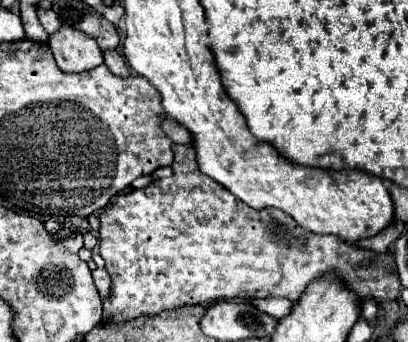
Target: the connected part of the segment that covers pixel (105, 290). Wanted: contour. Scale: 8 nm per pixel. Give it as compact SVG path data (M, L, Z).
M96 268L92 272L92 278L94 278L94 286L96 286L96 290L98 290L98 294L100 294L102 300L106 300L108 296L112 296L112 278L106 272L106 268Z

